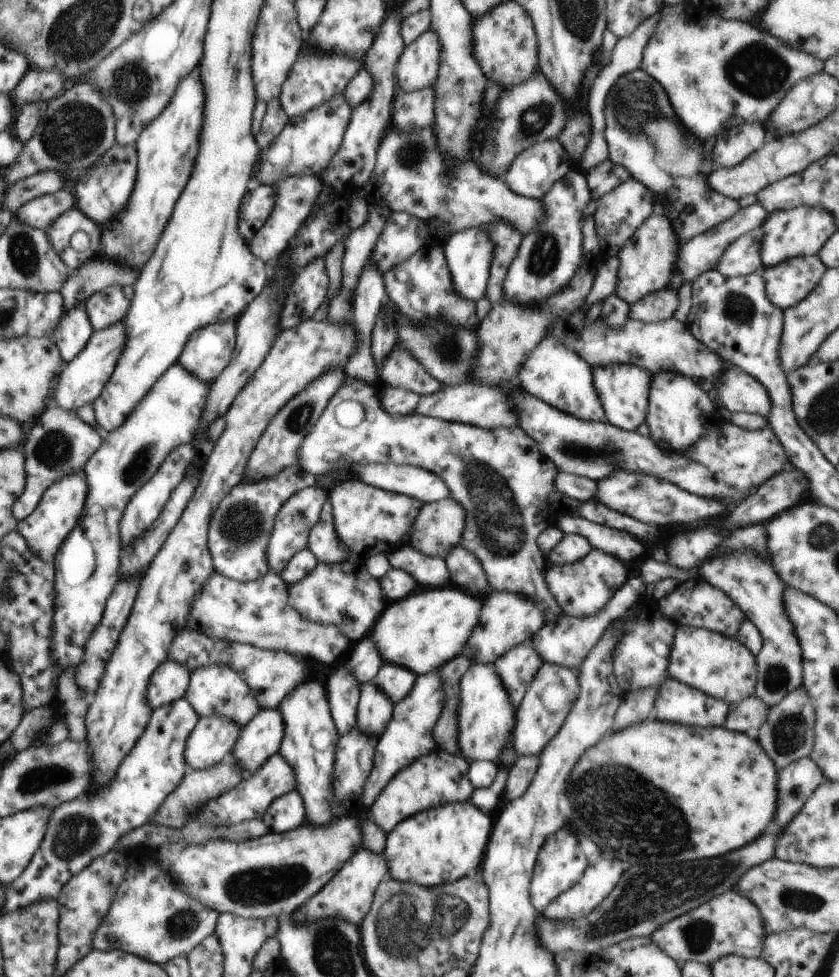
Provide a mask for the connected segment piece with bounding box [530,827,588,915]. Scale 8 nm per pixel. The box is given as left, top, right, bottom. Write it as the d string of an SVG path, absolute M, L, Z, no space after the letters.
M564 827L548 836L540 848L533 877L530 881L530 900L540 915L557 896L566 892L581 879L587 866L587 856L580 850L580 844L578 844L574 833Z

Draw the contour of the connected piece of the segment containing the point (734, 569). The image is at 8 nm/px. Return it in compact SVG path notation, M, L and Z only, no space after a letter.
M751 549L723 553L715 559L699 566L699 574L716 588L723 590L744 612L744 619L755 624L763 638L760 652L755 656L757 662L757 685L755 694L758 695L768 707L778 704L787 694L803 684L803 652L794 632L794 627L785 609L784 589L786 584L776 574L768 560L762 559Z

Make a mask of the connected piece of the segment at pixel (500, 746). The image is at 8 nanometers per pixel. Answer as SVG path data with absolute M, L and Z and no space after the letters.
M494 664L470 666L458 686L460 698L456 722L459 756L468 763L487 760L498 764L504 748L510 746L512 728L515 726L516 708L511 705L508 690L495 671Z

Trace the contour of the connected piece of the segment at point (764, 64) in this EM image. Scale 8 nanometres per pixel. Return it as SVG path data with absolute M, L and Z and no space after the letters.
M666 4L663 6L663 10L660 12L662 15L661 21L658 23L656 32L652 35L652 38L648 41L643 52L643 61L640 66L642 70L645 70L654 80L661 84L661 88L666 91L672 107L676 110L678 118L682 120L682 124L694 134L698 136L700 140L706 140L711 136L724 135L731 128L736 128L744 123L763 123L766 124L770 118L774 109L781 103L781 100L786 96L786 93L795 85L808 78L809 76L818 74L823 71L823 60L817 59L816 56L810 53L804 52L802 49L792 48L789 44L786 44L783 40L766 34L766 31L758 30L758 26L754 24L748 24L748 22L736 22L736 19L724 19L720 16L710 16L706 22L702 22L702 18L698 18L698 13L695 13L693 6L690 4L684 5L671 5L668 7Z

